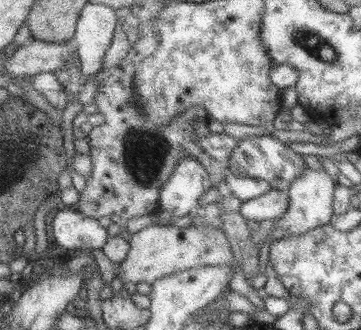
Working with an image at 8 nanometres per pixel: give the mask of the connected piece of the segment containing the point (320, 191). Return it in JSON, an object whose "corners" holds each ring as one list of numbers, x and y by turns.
{"corners":[[308,168,302,172,287,188,288,206,281,217,275,220,273,227,282,228,284,236,297,236,313,227,329,224,332,215,333,193,337,183,322,169,314,171]]}

